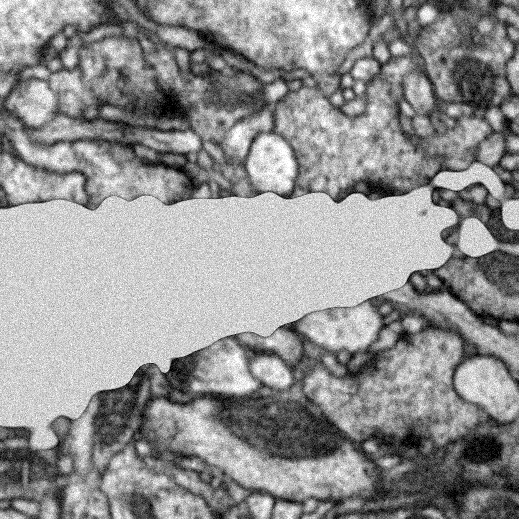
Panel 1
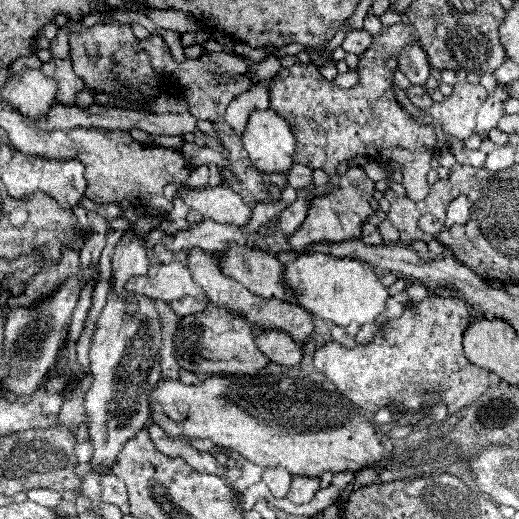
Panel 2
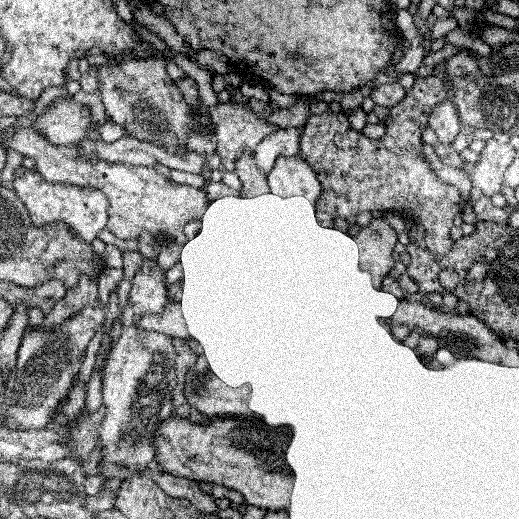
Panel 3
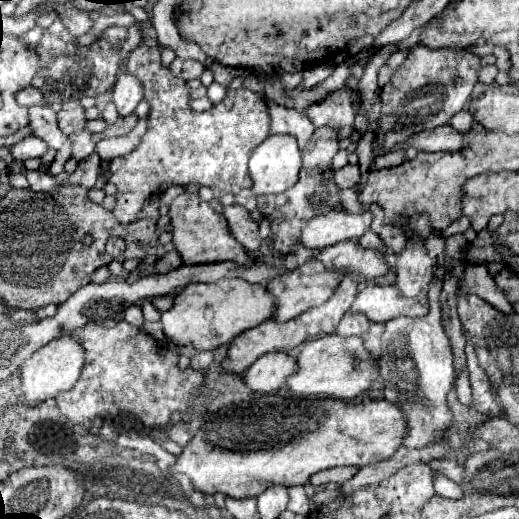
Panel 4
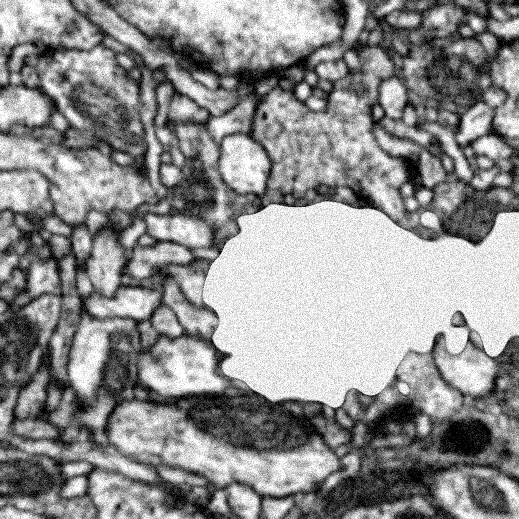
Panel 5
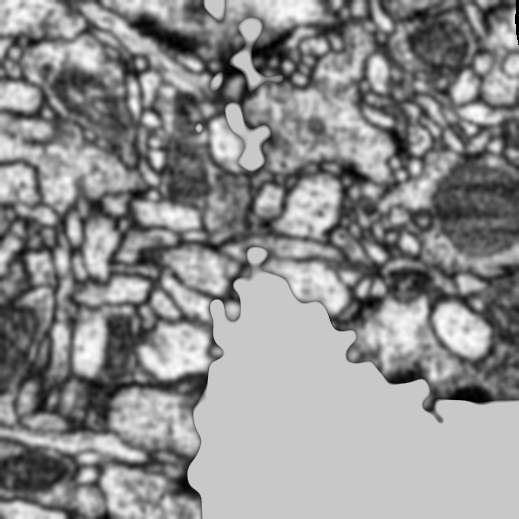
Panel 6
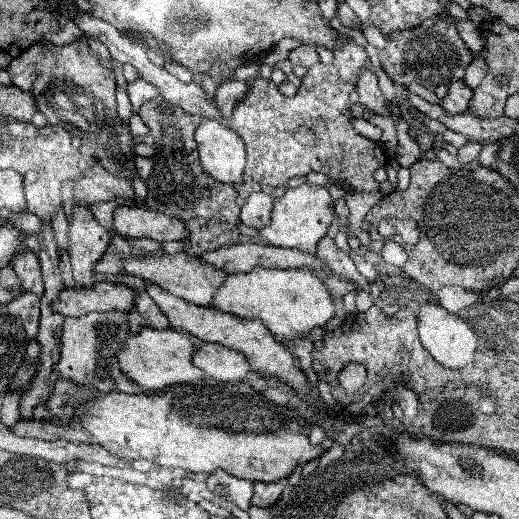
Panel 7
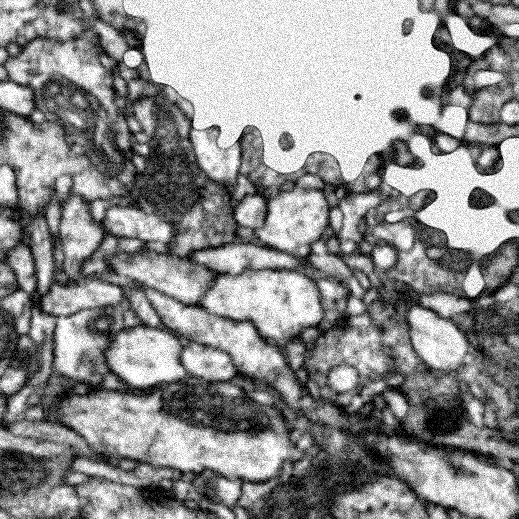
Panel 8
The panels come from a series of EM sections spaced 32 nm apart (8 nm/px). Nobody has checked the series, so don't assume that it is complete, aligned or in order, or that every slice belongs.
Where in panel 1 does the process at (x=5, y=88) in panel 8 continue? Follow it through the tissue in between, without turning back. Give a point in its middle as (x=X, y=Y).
(x=32, y=102)

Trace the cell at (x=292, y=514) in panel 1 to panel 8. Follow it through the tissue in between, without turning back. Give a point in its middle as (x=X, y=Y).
(x=252, y=492)

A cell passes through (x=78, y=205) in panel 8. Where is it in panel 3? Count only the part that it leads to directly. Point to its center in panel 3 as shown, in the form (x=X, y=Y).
(x=148, y=295)

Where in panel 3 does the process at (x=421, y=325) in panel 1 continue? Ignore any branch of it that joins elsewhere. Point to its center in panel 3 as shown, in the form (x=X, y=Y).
(x=428, y=345)

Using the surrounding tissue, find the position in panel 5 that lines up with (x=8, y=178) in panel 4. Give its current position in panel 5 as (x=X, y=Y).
(x=510, y=178)

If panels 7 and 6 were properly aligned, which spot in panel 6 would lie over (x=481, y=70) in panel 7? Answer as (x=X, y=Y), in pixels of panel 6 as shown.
(x=492, y=58)

